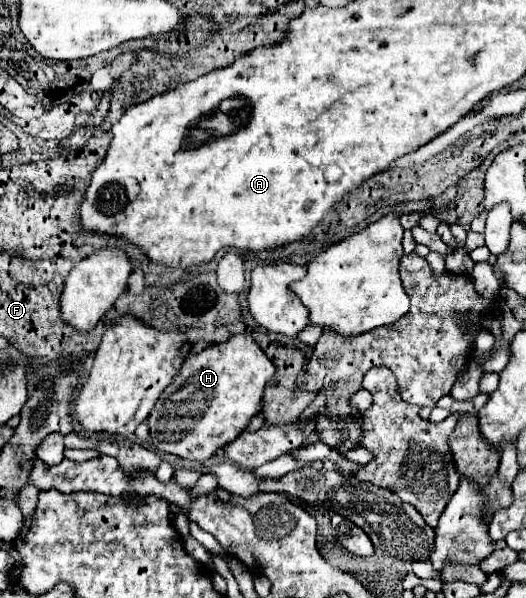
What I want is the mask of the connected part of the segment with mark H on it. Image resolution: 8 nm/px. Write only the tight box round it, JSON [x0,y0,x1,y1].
[148,334,276,460]

